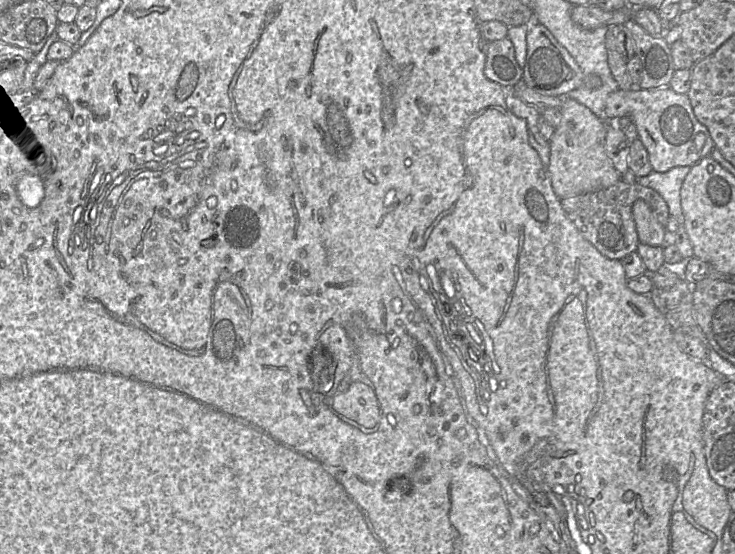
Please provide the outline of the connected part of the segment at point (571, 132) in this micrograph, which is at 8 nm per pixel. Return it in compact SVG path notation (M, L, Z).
M562 98L562 119L550 145L547 171L552 188L559 199L606 189L622 177L605 150L606 125L590 109L574 99Z

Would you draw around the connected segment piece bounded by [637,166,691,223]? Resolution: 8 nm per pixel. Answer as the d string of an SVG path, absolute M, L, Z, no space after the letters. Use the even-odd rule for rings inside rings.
M677 166L666 172L652 171L644 177L637 177L637 183L650 187L665 200L669 214L682 223L680 191L691 166Z

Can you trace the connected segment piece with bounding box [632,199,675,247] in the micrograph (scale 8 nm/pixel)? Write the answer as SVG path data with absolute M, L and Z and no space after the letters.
M641 199L636 200L632 206L632 214L635 221L638 238L641 243L660 247L670 245L668 244L670 234L675 233L668 232L666 228L658 222L647 202Z

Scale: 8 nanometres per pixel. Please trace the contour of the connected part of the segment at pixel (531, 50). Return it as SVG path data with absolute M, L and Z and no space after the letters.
M534 23L526 36L527 54L522 68L522 82L530 89L547 96L566 96L577 88L599 88L602 80L582 72L575 59L542 24Z

